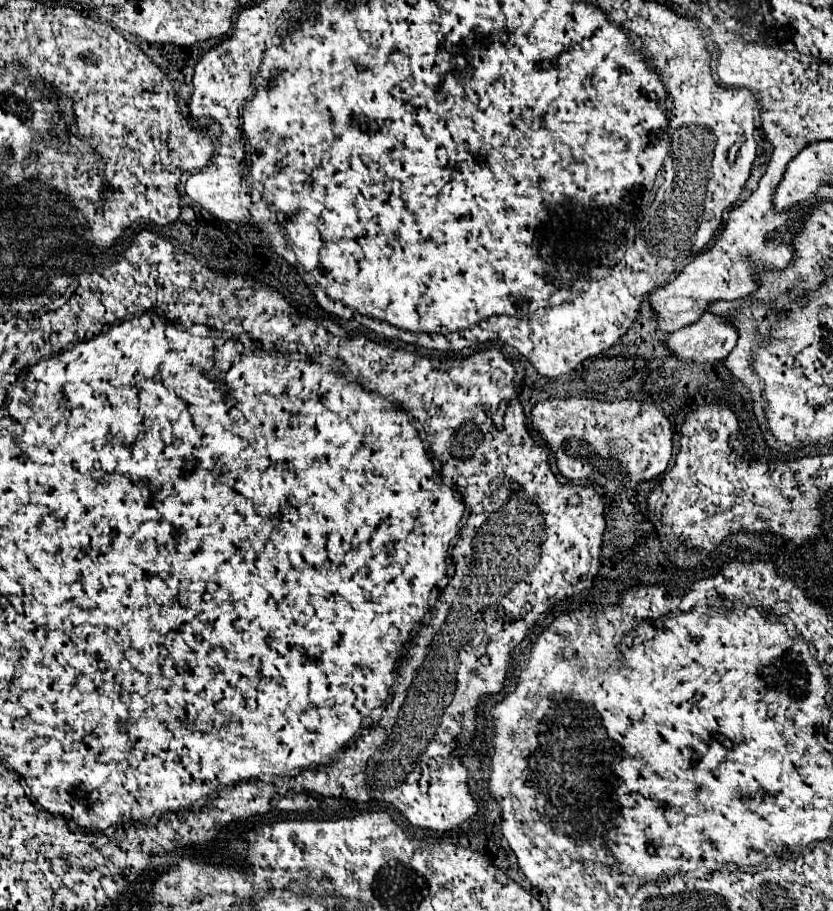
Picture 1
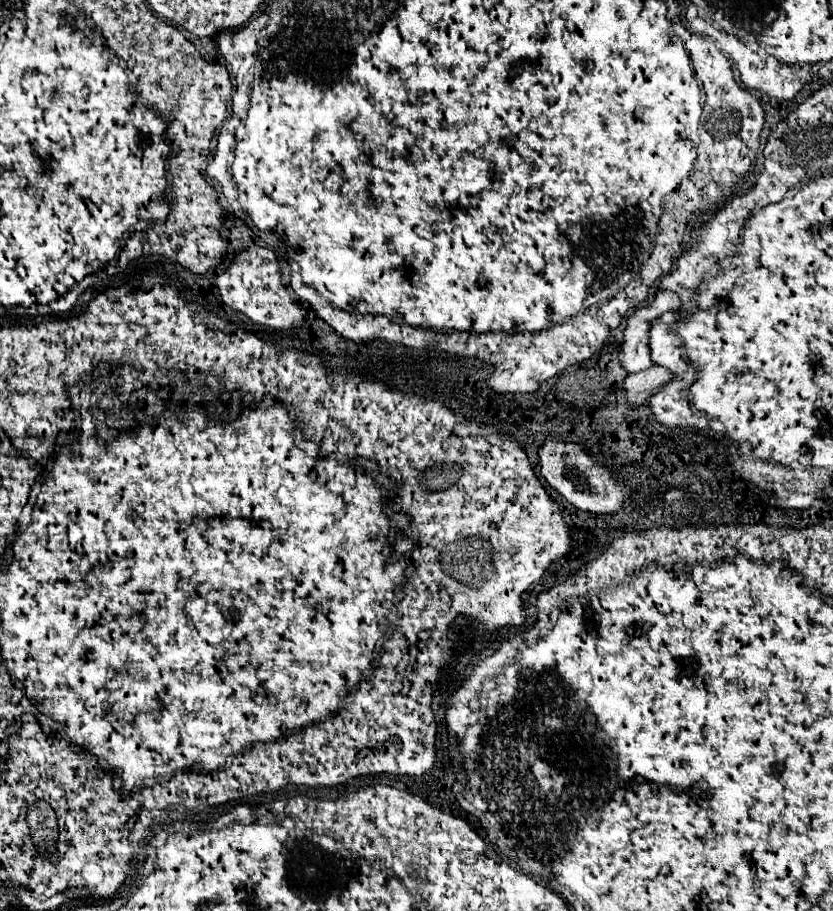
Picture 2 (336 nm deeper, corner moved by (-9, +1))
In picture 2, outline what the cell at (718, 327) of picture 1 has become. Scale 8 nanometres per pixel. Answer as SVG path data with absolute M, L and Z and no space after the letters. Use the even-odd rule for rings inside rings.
M653 364L651 368L643 370L643 372L635 372L629 374L625 378L625 390L627 390L627 400L633 404L645 404L649 396L661 392L661 388L665 384L669 384L673 380L673 372L669 372L667 368Z

